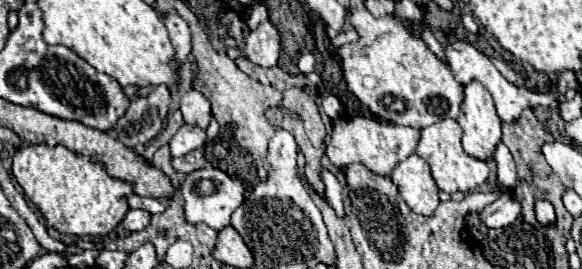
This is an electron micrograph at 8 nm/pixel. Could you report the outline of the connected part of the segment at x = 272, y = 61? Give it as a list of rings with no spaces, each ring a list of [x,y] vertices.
[[[265,21],[245,37],[243,47],[229,47],[227,55],[231,59],[247,57],[251,63],[259,67],[277,67],[279,51],[281,51],[279,33],[271,25],[271,21]]]

